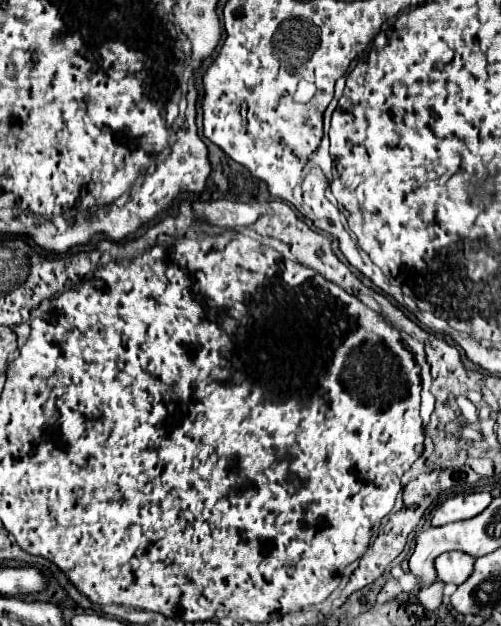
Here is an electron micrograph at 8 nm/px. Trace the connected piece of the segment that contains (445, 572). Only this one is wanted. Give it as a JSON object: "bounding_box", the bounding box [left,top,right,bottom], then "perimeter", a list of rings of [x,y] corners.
{"bounding_box":[435,552,473,584],"perimeter":[[[445,552],[435,558],[435,572],[437,580],[443,584],[463,584],[473,568],[473,558],[463,554],[463,552]]]}

